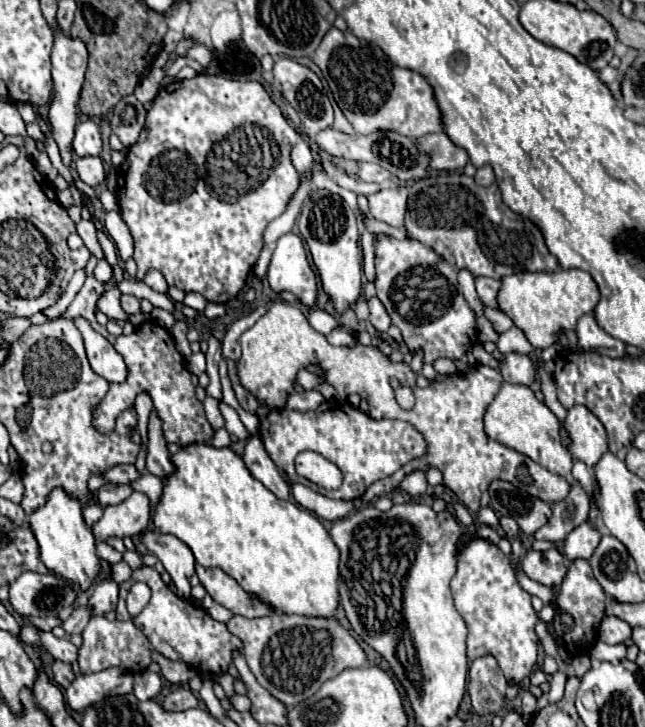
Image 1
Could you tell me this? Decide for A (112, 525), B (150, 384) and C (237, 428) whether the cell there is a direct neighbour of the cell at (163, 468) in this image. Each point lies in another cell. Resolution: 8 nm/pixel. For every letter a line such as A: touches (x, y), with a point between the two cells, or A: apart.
A: apart
B: touches (161, 427)
C: apart

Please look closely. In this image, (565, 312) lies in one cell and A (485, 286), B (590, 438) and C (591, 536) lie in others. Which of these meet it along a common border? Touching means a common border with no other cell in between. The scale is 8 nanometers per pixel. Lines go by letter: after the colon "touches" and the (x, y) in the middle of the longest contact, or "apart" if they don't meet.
A: touches (497, 295)
B: apart
C: apart

